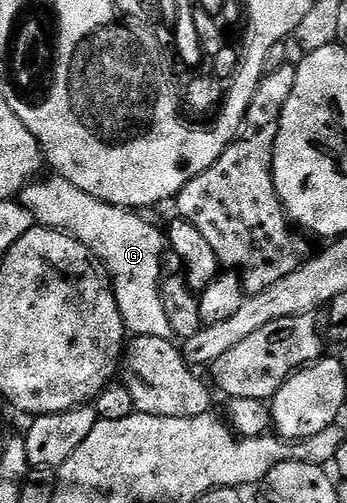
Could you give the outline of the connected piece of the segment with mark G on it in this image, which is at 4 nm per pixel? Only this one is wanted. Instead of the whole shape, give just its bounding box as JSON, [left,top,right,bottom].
[20,177,174,338]

